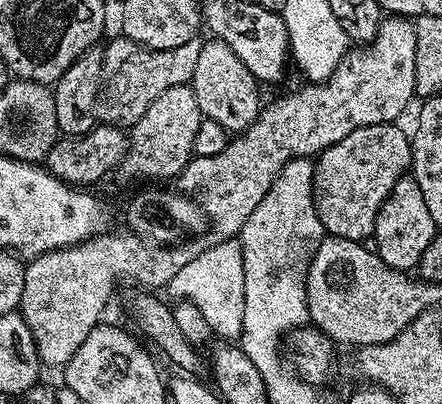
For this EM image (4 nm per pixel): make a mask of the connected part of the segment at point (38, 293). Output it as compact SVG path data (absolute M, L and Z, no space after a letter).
M388 17L381 22L374 41L367 46L353 46L330 73L324 83L308 83L301 91L294 91L274 103L261 106L260 116L248 128L229 138L226 149L222 153L214 153L214 157L201 155L189 159L188 164L180 170L178 176L178 191L192 199L197 206L204 210L210 220L210 226L195 237L183 241L169 242L161 245L149 241L128 229L115 231L109 229L101 235L75 243L73 247L59 247L56 251L47 251L37 259L27 260L24 276L26 285L22 285L22 301L18 308L21 317L30 325L34 345L38 349L38 357L45 368L57 367L63 369L68 362L82 349L82 341L90 337L93 327L101 322L100 314L108 303L108 294L112 291L112 283L120 283L125 279L128 283L136 283L140 289L167 288L190 261L205 253L208 247L220 242L235 240L240 234L242 225L258 209L258 201L266 197L270 185L278 177L278 173L291 159L297 157L316 157L330 145L342 141L342 137L354 133L354 129L362 129L366 125L382 125L396 123L399 115L408 107L408 102L416 95L414 85L414 41L416 29L413 20L408 17Z

